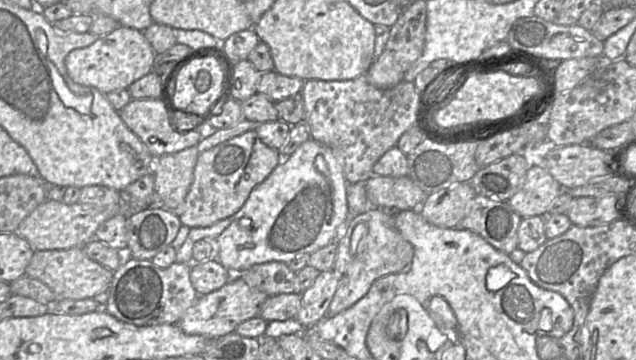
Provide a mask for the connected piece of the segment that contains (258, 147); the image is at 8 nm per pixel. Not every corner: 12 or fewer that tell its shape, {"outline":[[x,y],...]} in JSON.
{"outline":[[255,130],[201,152],[175,213],[234,216],[282,159]]}

